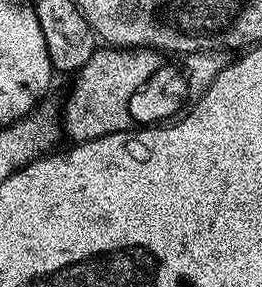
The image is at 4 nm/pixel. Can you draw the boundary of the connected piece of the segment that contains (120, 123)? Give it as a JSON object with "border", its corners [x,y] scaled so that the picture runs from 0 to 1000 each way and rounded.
{"border":[[[363,164],[351,202],[279,268],[282,296],[252,334],[252,366],[229,376],[229,446],[267,495],[363,488],[412,467],[485,456],[466,408],[481,359],[569,286],[615,230],[622,185],[584,167]]]}

